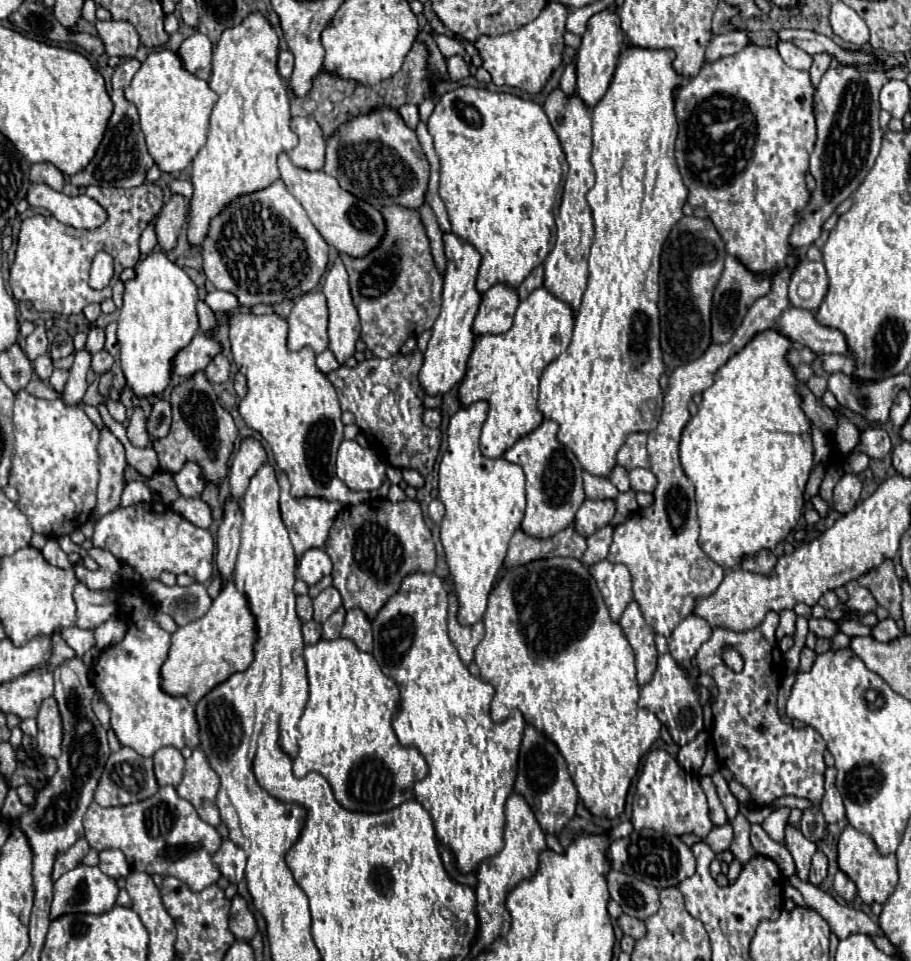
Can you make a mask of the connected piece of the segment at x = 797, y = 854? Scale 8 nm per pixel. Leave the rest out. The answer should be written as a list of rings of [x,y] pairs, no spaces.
[[[787,825],[785,827],[785,847],[791,851],[795,865],[797,865],[797,877],[807,881],[807,873],[809,873],[809,865],[811,865],[811,857],[817,851],[817,845],[813,841],[809,841],[801,829]]]

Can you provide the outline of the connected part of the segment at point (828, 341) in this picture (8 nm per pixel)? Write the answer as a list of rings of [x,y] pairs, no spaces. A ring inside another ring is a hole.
[[[789,307],[777,321],[783,335],[795,343],[803,343],[819,355],[849,355],[847,339],[839,329],[821,325],[807,309]]]

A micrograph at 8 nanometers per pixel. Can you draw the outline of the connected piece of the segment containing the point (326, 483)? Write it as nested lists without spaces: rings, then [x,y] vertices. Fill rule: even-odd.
[[[221,313],[221,317],[227,317],[229,323],[229,341],[231,341],[231,353],[233,361],[239,369],[239,373],[247,379],[247,395],[239,403],[239,413],[243,421],[259,431],[263,439],[267,439],[277,465],[287,473],[291,481],[291,495],[319,495],[327,501],[341,501],[345,505],[363,503],[369,499],[369,493],[357,493],[351,491],[343,481],[335,475],[335,455],[339,449],[339,443],[343,441],[343,423],[341,423],[341,409],[339,399],[333,383],[325,373],[321,373],[315,365],[315,353],[311,347],[303,347],[299,351],[287,349],[287,319],[273,315],[253,315],[249,313]]]

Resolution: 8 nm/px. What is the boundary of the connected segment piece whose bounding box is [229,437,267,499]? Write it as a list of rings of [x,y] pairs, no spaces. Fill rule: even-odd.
[[[245,437],[233,457],[233,465],[229,469],[229,483],[231,483],[231,493],[241,499],[243,491],[247,489],[247,483],[251,475],[267,461],[267,453],[263,445],[255,437]]]

